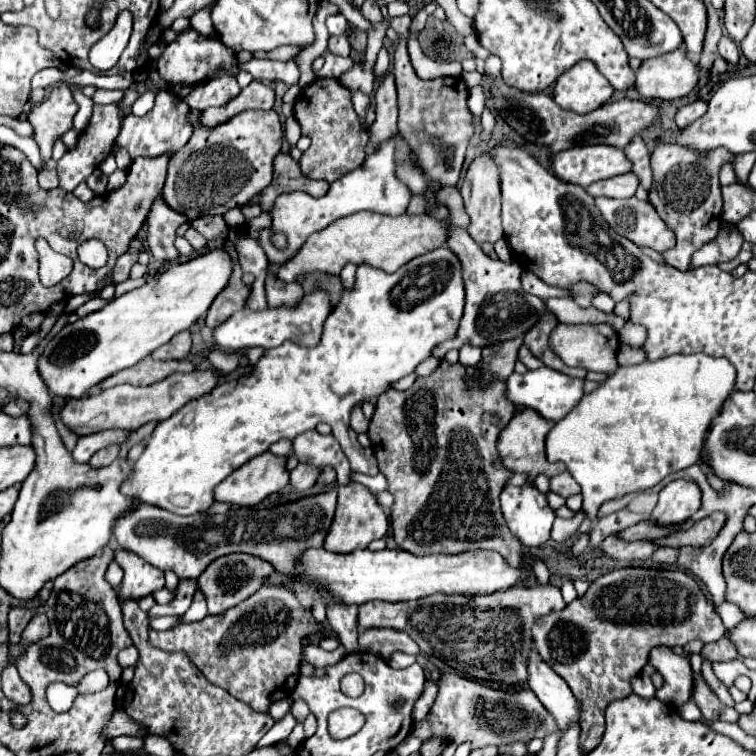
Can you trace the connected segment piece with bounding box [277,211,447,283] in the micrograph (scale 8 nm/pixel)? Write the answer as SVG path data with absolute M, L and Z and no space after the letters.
M359 211L311 235L305 241L305 245L299 249L299 253L291 261L279 267L277 279L285 283L295 283L299 277L315 271L327 275L339 275L347 263L355 263L355 265L367 263L385 273L393 273L395 269L409 263L411 259L425 255L437 247L443 247L445 241L447 241L447 227L429 215L389 217L371 211Z

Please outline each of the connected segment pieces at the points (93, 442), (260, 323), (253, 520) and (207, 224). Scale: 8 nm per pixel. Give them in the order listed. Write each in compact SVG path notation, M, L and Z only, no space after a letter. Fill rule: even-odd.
M101 431L95 435L87 435L87 437L79 437L75 449L73 449L73 459L75 463L89 463L89 459L103 447L117 443L121 445L127 439L127 431Z
M313 291L311 295L305 295L301 303L293 309L279 307L279 309L265 309L265 311L237 311L231 315L223 325L215 329L215 343L219 347L231 347L231 349L249 349L249 347L279 347L285 341L299 343L303 347L315 347L323 333L323 323L327 315L331 313L329 295L325 291Z
M337 491L319 493L315 497L305 497L295 503L275 505L271 509L241 507L235 513L225 515L171 515L159 507L145 503L135 505L131 513L121 515L115 521L113 537L127 549L143 557L147 563L163 569L175 571L179 579L197 579L213 559L219 559L229 553L251 553L261 557L281 573L291 573L295 555L309 547L323 547L323 539L329 531L329 525L335 515Z
M217 215L217 217L213 217L213 219L215 219L215 221L195 219L195 221L191 221L191 227L195 227L199 233L203 233L207 241L213 241L213 239L217 239L217 237L227 237L229 227L227 227L227 223L223 221L223 217Z

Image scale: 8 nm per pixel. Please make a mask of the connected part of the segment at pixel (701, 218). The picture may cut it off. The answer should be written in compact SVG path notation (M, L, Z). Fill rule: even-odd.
M679 145L655 147L651 155L653 187L649 191L649 203L655 207L659 217L675 231L677 245L663 253L667 265L687 271L691 255L705 243L715 239L721 227L721 183L719 169L725 159L735 159L727 149L715 149L709 153L693 153Z

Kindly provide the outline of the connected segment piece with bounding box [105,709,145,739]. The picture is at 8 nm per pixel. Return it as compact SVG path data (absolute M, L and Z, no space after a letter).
M115 709L107 729L105 729L105 735L109 739L115 739L119 735L135 735L135 737L143 737L143 727L139 723L133 723L121 709Z

